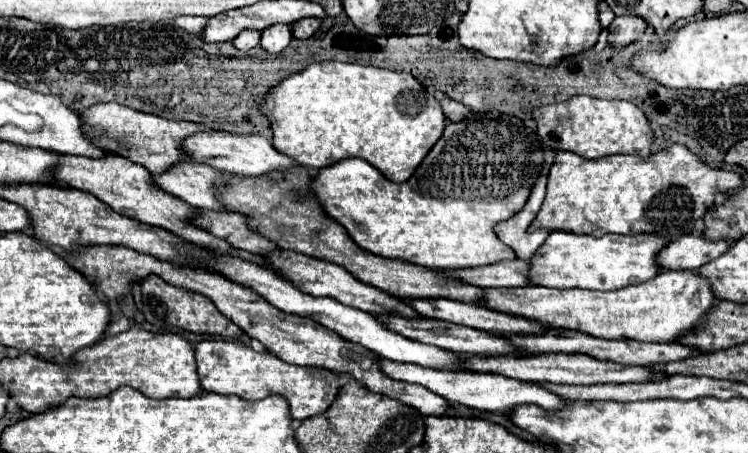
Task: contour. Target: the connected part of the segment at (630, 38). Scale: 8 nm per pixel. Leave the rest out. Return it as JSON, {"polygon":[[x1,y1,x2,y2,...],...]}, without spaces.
{"polygon":[[616,16,612,24,608,26,608,42,614,44,616,48,622,48,630,42,636,42,640,34,646,30,646,22,642,22,640,16]]}

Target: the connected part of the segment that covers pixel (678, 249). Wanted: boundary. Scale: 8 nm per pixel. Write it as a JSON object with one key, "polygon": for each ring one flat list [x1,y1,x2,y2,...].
{"polygon":[[692,232,662,248,658,254,658,264,664,270,698,270,706,262,722,256,730,246,730,240,708,240,704,234]]}

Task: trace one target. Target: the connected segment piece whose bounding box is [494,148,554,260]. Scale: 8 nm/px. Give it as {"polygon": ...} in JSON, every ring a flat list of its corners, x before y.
{"polygon":[[544,148,544,156,546,156,546,164,544,164,544,176,534,184,532,192,530,192,530,198,526,202,526,206,514,216,510,218,508,222,502,222,502,224,496,224,494,226,494,232,498,234,498,238,508,244,516,256,520,260,530,260,536,250,540,248,540,244,546,242,546,238,550,236,550,230,534,230,534,232,528,232,528,226,532,224,532,220,536,218,540,206,542,206,542,200,544,200,544,188,546,188,546,176,548,176,548,168,554,160,554,154,552,154,552,148]]}

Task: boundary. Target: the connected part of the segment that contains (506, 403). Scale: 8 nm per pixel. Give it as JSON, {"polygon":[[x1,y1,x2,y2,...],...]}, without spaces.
{"polygon":[[386,358,380,360,380,368,382,368,382,372,386,372,394,380,422,384,430,392,434,392,434,394,450,400,450,402,464,404,464,406,476,408,476,410,510,414,516,406,522,406,522,404,536,404,536,406,546,408,546,410,558,410,558,408,562,410,568,404,568,400,564,400,562,396,556,396,554,392,550,392,548,388,544,388,538,382,522,382,522,380,514,380,514,378,508,378,508,376,500,376,500,374,432,370,432,368,422,368,422,366,416,366,416,364,398,364,398,362,392,362,392,360,386,360]]}

